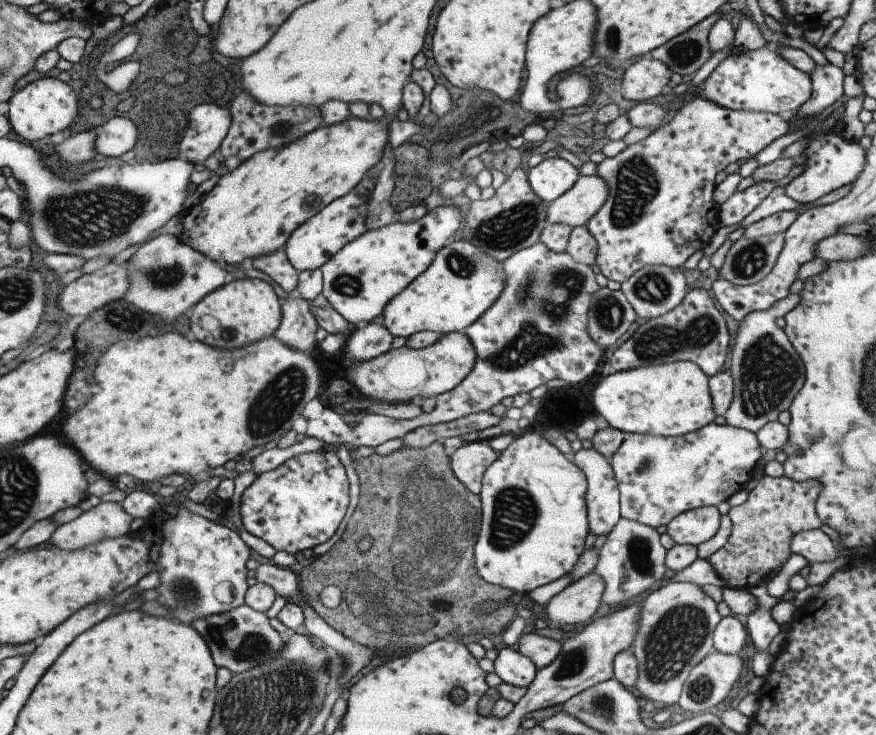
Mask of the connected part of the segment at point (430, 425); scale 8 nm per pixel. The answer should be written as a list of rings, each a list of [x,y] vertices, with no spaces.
[[[541,241],[514,252],[500,264],[505,274],[505,288],[501,290],[497,300],[475,322],[463,330],[475,352],[473,368],[457,386],[435,397],[435,406],[431,412],[421,413],[411,419],[393,419],[367,413],[354,426],[345,424],[341,417],[328,406],[323,409],[319,418],[306,420],[304,436],[321,440],[327,446],[336,447],[346,443],[356,448],[376,447],[385,441],[403,438],[403,448],[424,449],[435,441],[441,442],[443,439],[459,437],[466,432],[469,434],[469,432],[497,426],[502,418],[495,416],[489,410],[493,405],[501,402],[505,396],[514,397],[521,393],[530,393],[551,378],[561,378],[567,385],[572,385],[593,374],[601,360],[603,349],[593,344],[593,340],[587,336],[587,330],[585,330],[589,298],[599,288],[591,268],[573,260],[567,252],[555,253],[549,250]]]

